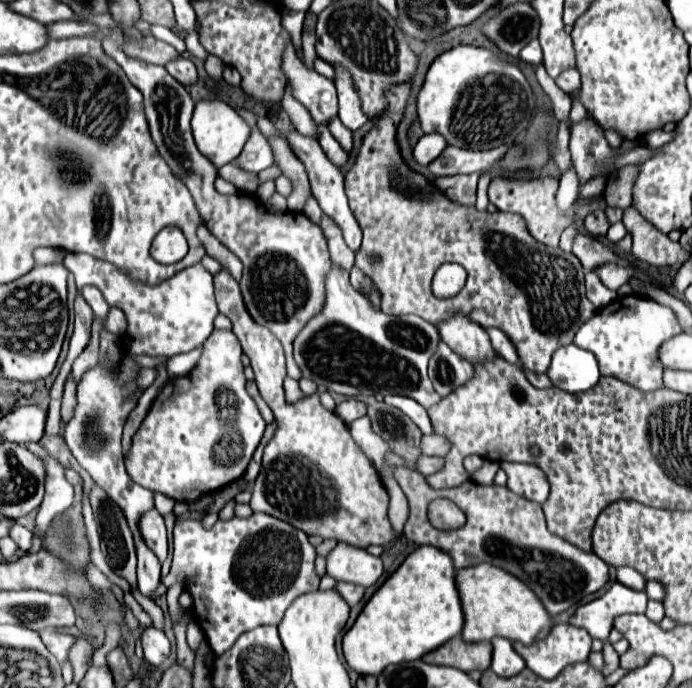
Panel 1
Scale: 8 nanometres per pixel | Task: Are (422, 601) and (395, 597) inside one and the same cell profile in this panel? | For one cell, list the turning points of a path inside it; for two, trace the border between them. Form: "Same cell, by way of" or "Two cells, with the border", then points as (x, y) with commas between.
Same cell, by way of (409, 602)

